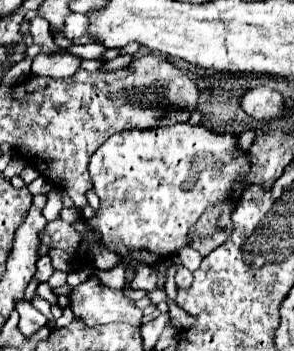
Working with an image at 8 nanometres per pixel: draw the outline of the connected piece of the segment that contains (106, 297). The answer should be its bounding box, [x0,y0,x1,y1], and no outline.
[71,277,143,327]

